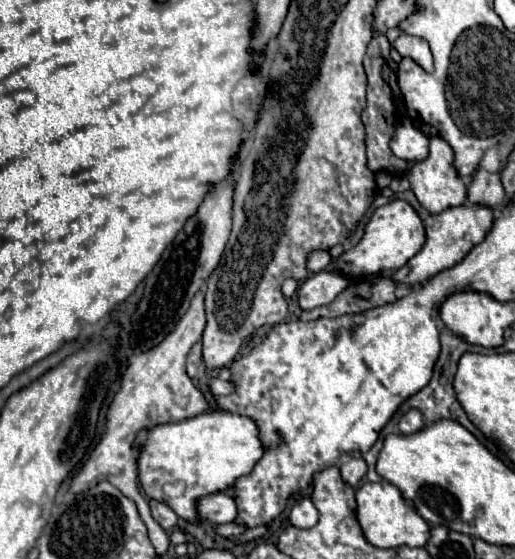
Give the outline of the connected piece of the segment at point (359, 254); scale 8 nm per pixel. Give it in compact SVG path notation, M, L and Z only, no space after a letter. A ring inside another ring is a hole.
M393 200L373 212L365 228L365 236L353 250L345 252L337 260L337 268L343 276L351 280L361 280L369 274L379 274L383 270L399 270L407 264L409 258L413 258L423 248L425 240L425 226L415 208L405 200Z

